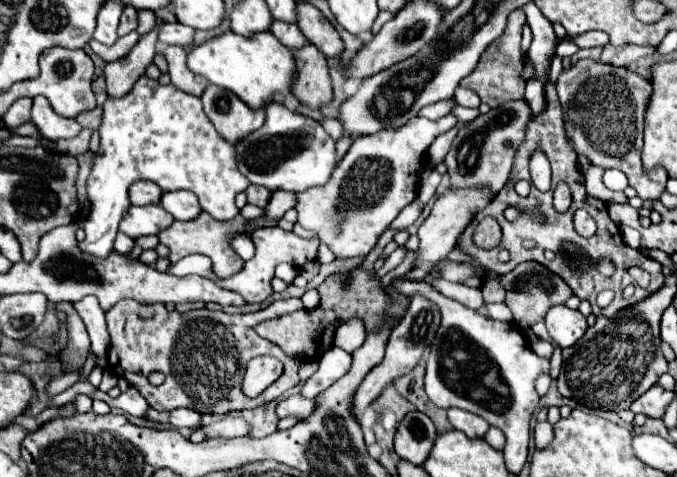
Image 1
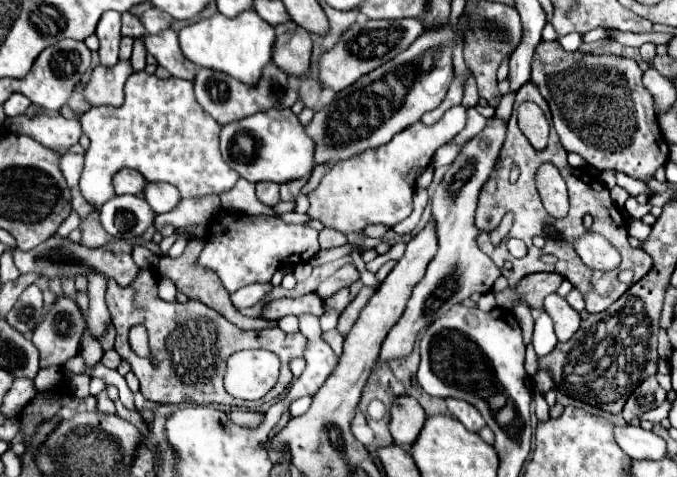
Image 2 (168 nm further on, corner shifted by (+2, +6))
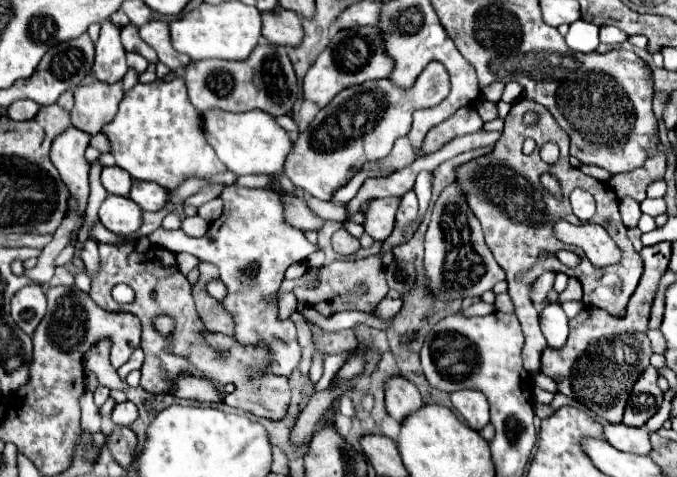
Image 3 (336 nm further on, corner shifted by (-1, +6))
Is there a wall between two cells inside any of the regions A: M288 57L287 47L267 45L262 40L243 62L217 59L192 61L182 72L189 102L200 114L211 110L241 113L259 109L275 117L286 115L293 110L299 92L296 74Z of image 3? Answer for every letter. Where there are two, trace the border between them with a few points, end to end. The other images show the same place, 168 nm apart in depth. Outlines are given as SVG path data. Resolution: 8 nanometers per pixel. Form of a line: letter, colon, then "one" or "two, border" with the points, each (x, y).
A: one

